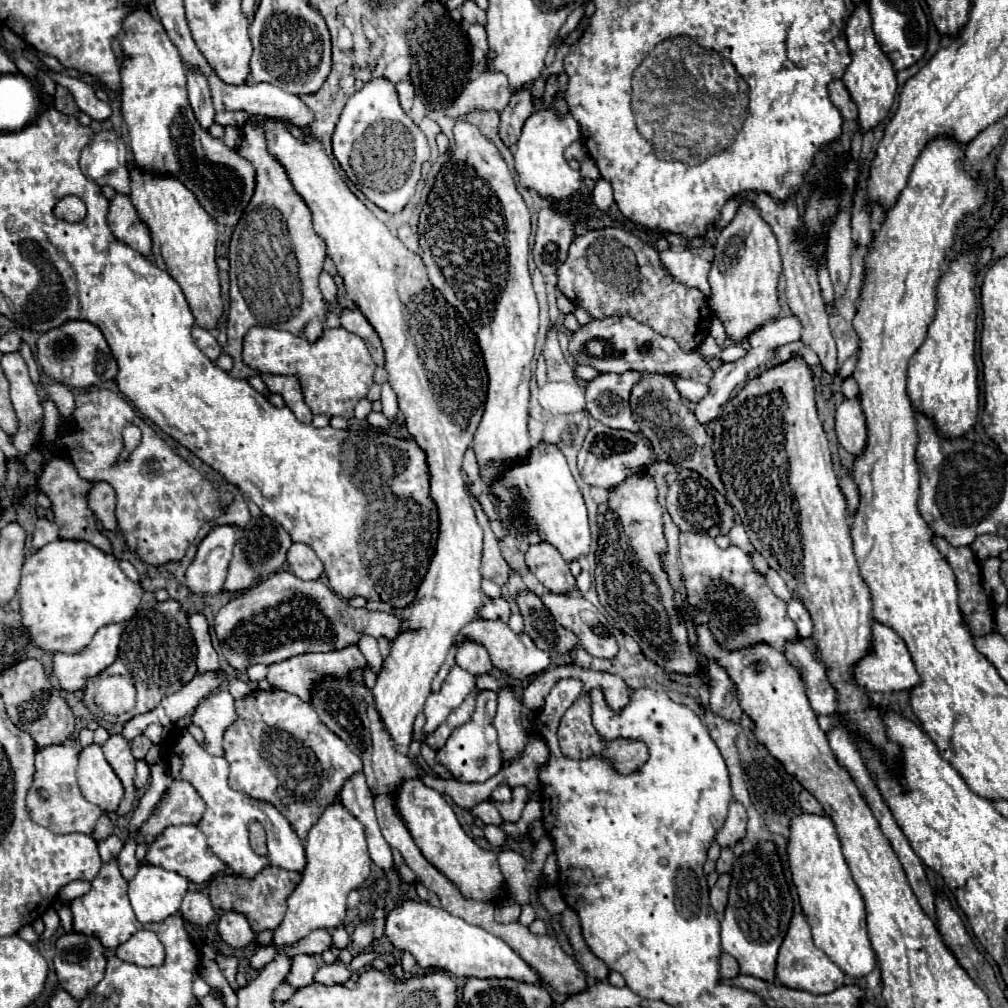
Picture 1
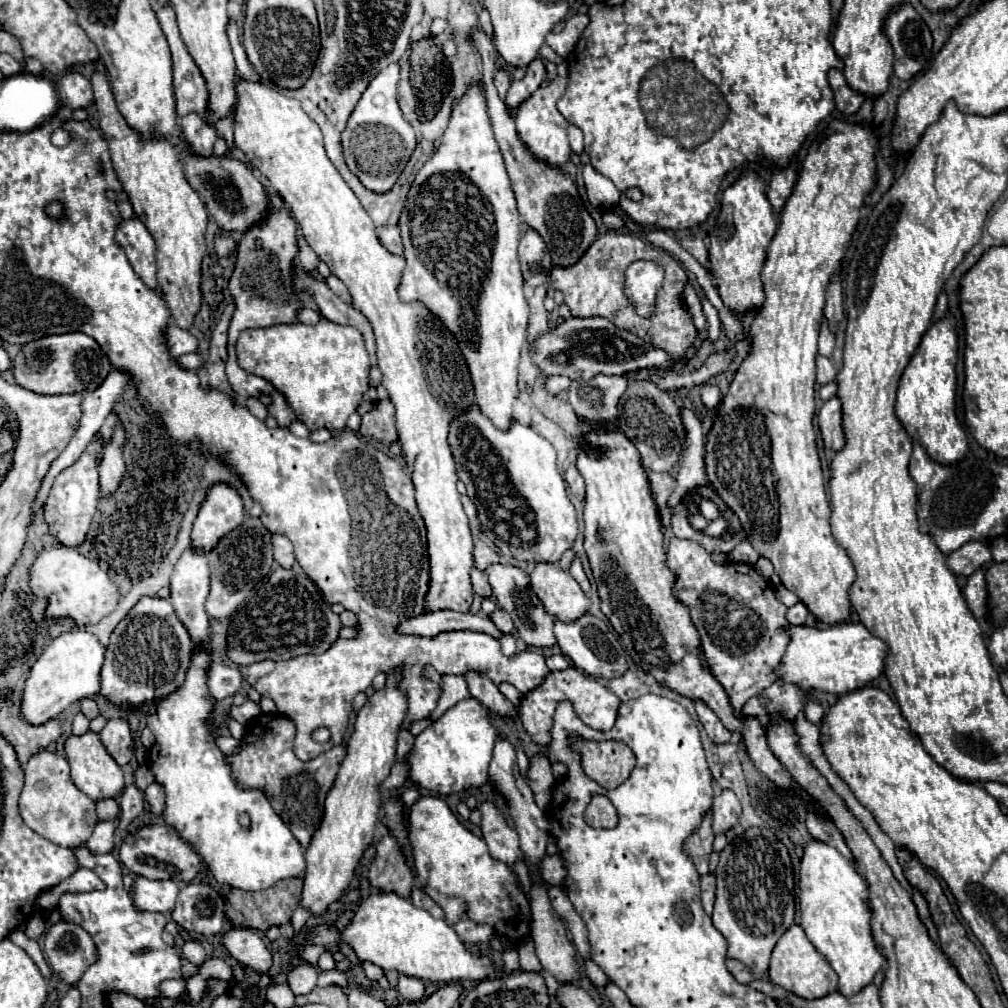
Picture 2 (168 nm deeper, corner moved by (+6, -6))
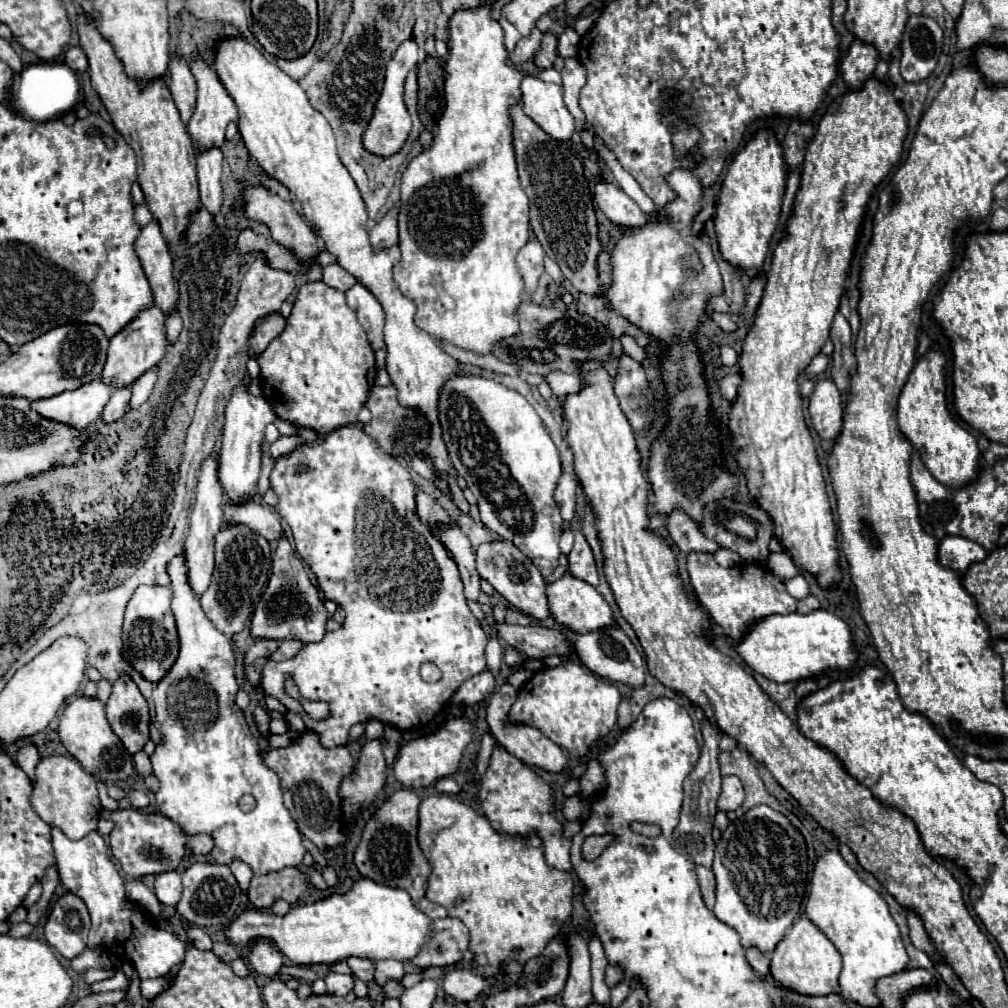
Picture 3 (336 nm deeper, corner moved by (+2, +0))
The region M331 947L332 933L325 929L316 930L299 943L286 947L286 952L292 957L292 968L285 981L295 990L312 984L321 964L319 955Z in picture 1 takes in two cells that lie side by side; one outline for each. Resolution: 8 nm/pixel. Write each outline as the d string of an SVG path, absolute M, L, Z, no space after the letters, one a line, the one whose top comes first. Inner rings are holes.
M319 929L310 935L305 936L299 943L286 947L286 952L290 957L297 954L311 954L320 957L325 950L332 947L332 933L329 930Z
M297 954L292 957L292 968L286 977L286 982L298 990L314 982L314 974L321 964L320 958L311 954Z

